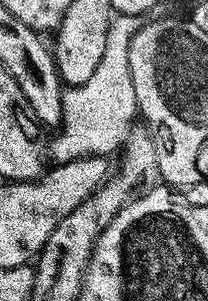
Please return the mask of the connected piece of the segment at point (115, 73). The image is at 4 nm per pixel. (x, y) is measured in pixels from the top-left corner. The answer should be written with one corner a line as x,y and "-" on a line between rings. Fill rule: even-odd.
120,16
112,25
111,37
108,39
106,55
102,60
98,70
95,71
94,78
89,83
80,88
67,89
63,98
63,122
60,131
53,144
50,144
50,156
56,160
57,165
69,164
72,161
86,160
90,157
111,157
110,154
119,153
128,135
133,131
134,120
138,118
139,108
137,106
137,95
134,91
134,82
130,75
129,50
133,38
143,27
143,21
139,17

